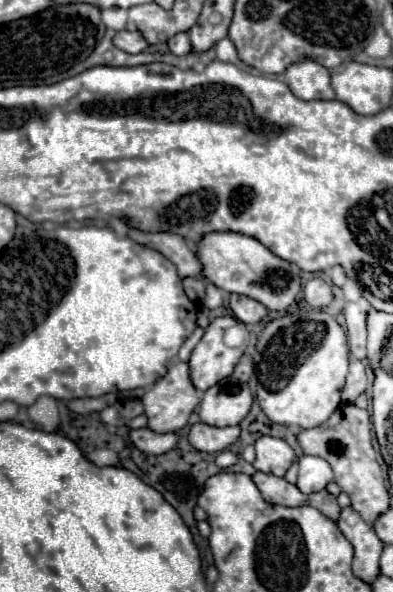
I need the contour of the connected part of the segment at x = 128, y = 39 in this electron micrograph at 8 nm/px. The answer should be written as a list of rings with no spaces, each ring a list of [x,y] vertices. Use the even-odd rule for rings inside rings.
[[[126,29],[118,31],[114,35],[114,45],[120,47],[122,51],[126,51],[126,53],[140,53],[140,51],[144,51],[148,47],[148,43],[142,39],[142,35],[138,31],[130,33]]]

